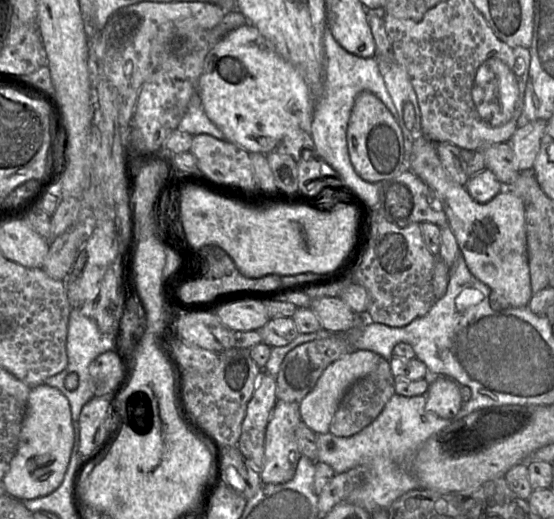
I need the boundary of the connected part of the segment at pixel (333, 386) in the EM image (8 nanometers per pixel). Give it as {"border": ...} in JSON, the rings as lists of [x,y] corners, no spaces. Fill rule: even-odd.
{"border":[[[355,350],[331,363],[318,379],[315,387],[299,403],[301,421],[316,434],[329,433],[331,421],[348,388],[374,371],[381,356],[368,350]]]}

